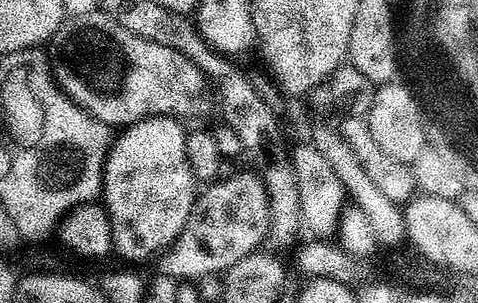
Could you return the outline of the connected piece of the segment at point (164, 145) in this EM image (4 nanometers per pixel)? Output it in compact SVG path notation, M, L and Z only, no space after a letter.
M160 117L157 119L146 119L143 123L137 123L133 127L126 128L122 132L123 135L114 140L111 154L107 157L107 164L103 170L103 186L105 190L102 192L101 199L105 204L105 210L107 215L111 219L111 231L115 234L115 241L113 244L114 254L119 254L123 259L147 259L150 255L162 256L164 252L170 249L174 243L182 235L182 231L186 227L186 223L189 221L192 213L194 212L196 200L197 200L197 180L193 169L189 165L189 149L187 148L187 136L186 130L179 131L180 120L175 117Z

